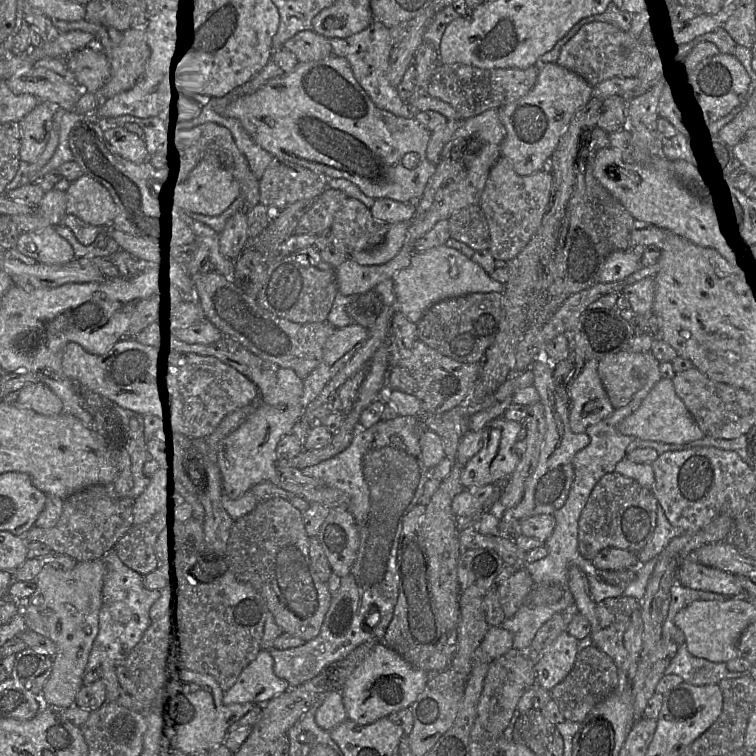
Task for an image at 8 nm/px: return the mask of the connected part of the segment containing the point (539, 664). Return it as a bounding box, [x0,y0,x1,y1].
[534,632,578,691]

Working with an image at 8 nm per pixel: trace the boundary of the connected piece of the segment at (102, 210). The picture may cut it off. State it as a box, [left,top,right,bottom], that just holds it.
[65,175,114,227]

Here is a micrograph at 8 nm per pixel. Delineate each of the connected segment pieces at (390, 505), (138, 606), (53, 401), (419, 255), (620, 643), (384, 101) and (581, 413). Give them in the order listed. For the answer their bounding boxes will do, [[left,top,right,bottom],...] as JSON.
[[261,415,431,687],[85,550,155,673],[14,382,63,416],[393,246,505,324],[591,596,641,673],[329,21,415,117],[568,360,614,433]]

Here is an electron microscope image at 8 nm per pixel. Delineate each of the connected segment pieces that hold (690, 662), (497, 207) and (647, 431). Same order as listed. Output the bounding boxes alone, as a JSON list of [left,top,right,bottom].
[[665,643,747,686],[479,157,552,262],[617,378,705,444]]

